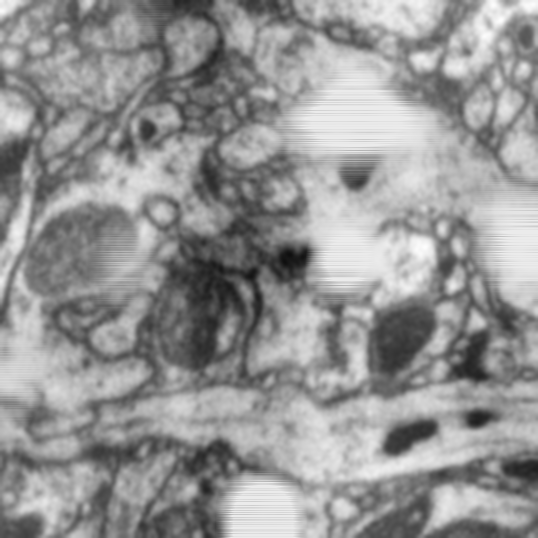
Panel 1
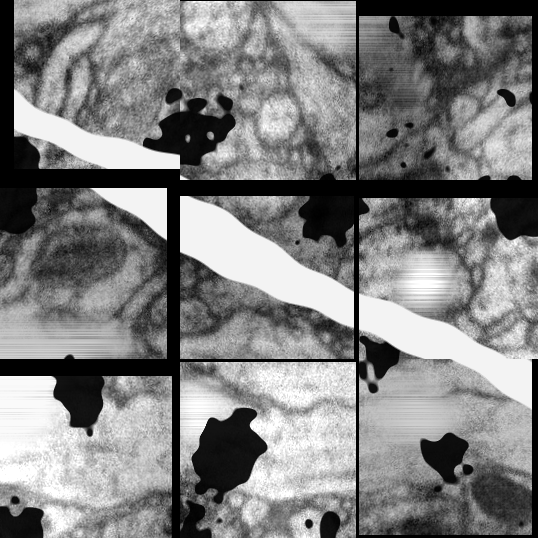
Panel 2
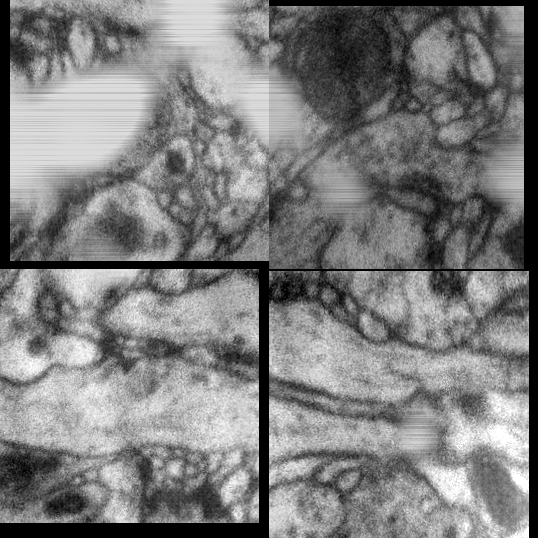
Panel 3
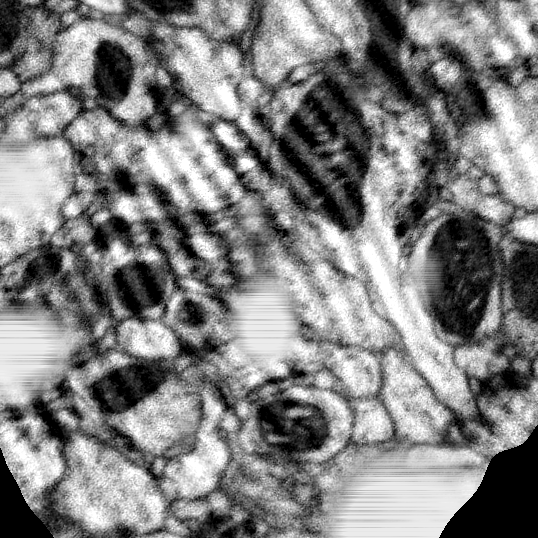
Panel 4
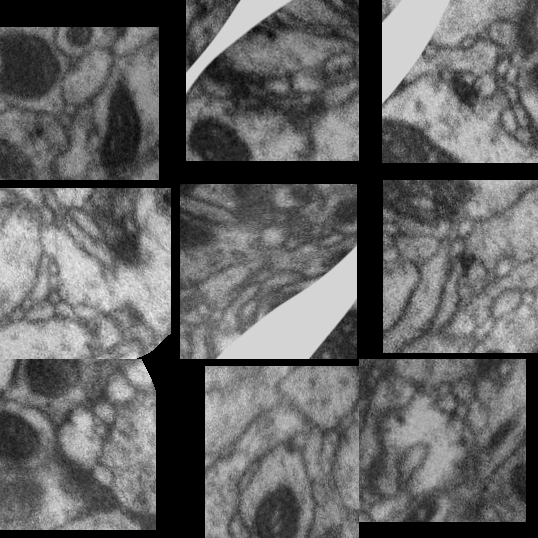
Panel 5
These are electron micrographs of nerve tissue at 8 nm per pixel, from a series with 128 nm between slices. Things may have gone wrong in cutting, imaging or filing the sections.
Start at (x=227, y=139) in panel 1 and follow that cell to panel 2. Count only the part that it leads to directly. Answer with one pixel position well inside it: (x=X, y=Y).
(x=279, y=117)

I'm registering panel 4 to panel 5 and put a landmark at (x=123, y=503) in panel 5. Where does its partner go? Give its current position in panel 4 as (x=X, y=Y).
(x=463, y=407)

